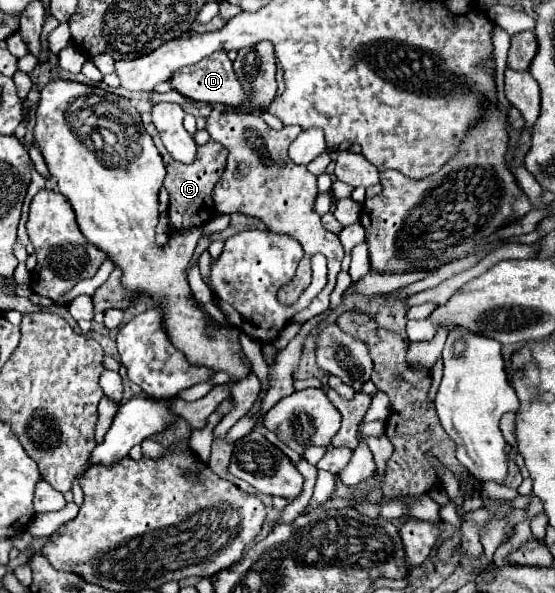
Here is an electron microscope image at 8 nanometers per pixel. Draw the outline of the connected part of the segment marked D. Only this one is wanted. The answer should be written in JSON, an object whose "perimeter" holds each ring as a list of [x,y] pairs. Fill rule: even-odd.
{"perimeter":[[[215,52],[209,58],[203,58],[203,62],[197,62],[193,66],[185,66],[177,70],[171,76],[171,86],[181,92],[183,96],[189,96],[199,102],[219,102],[219,104],[233,104],[239,106],[239,102],[251,100],[251,94],[243,88],[243,84],[237,80],[237,74],[231,66],[231,60],[227,52]]]}

